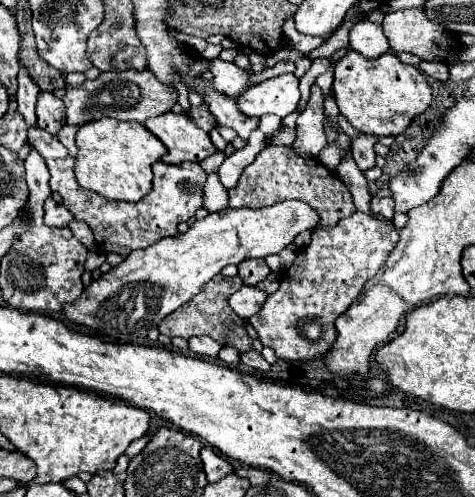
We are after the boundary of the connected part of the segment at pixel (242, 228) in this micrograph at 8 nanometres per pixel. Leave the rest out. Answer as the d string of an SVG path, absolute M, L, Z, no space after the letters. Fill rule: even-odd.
M281 201L261 209L225 209L209 213L205 219L195 221L187 233L165 237L147 249L129 253L123 263L99 279L93 279L91 285L83 289L79 301L63 305L61 313L69 321L85 325L101 337L131 337L133 327L159 325L169 313L197 295L225 265L279 253L293 243L299 233L311 231L317 225L319 213L305 201ZM125 307L145 307L145 319L127 313L129 309Z

